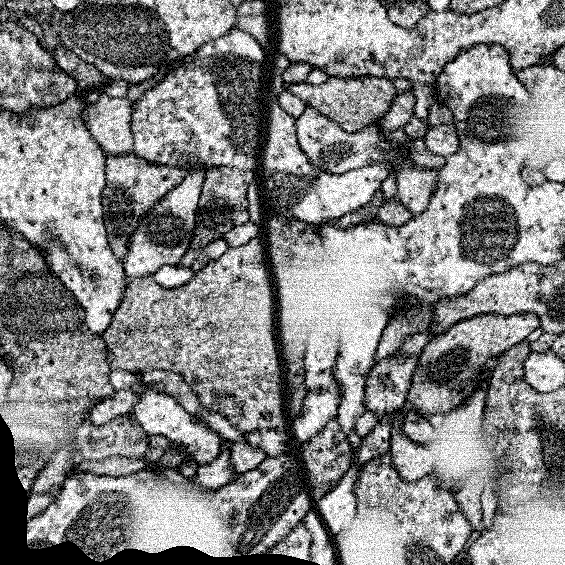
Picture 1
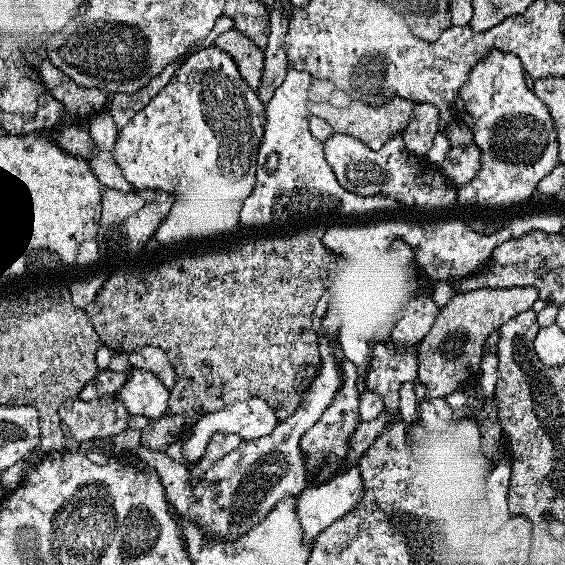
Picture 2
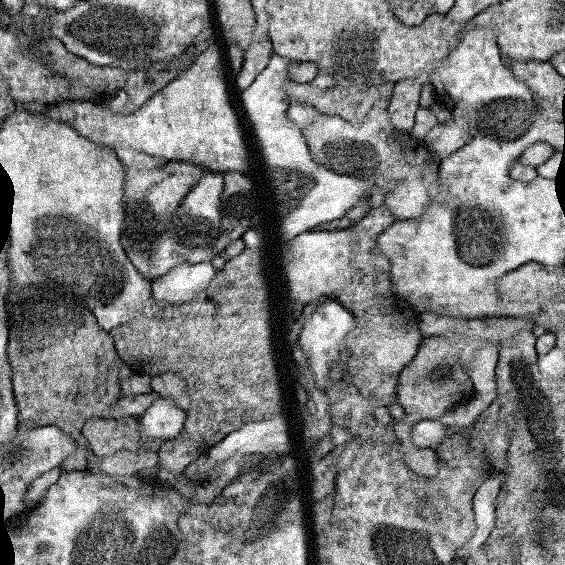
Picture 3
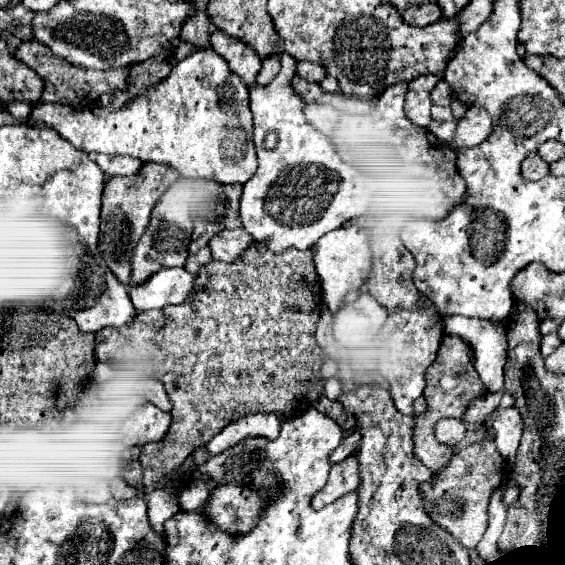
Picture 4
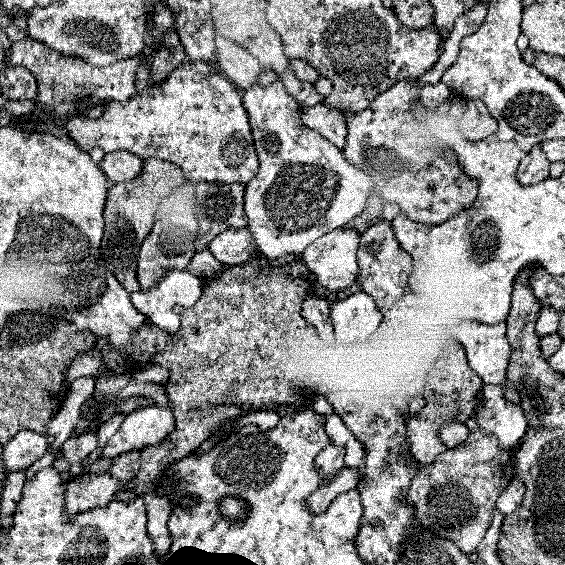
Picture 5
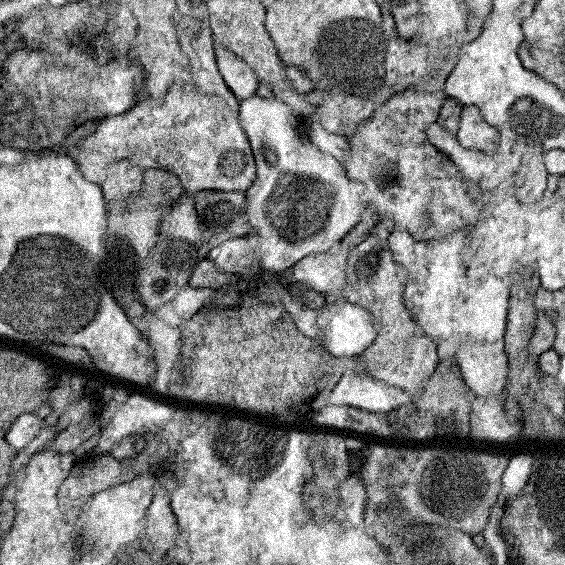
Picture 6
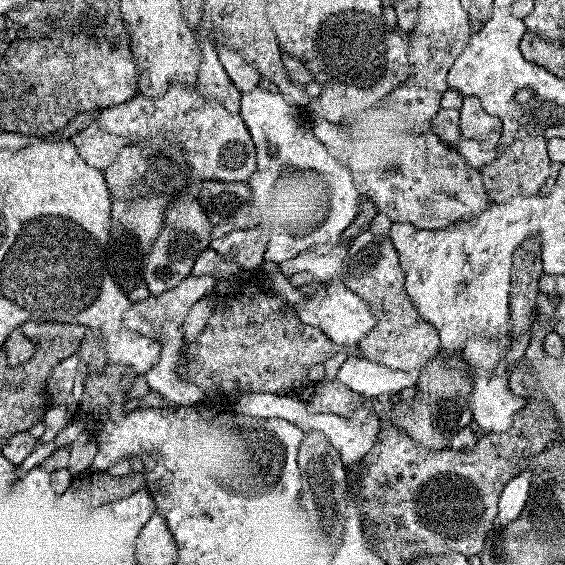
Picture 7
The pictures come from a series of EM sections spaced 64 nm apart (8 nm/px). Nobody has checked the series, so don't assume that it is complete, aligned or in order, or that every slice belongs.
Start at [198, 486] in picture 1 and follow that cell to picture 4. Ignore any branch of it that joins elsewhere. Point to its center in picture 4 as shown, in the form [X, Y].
[260, 425]

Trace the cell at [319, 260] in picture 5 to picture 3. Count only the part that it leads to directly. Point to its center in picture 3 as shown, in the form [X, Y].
[322, 267]

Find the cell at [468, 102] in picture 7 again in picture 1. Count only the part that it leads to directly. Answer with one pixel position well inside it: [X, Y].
[442, 140]

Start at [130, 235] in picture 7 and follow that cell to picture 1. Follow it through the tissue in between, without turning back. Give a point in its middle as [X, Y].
[134, 185]

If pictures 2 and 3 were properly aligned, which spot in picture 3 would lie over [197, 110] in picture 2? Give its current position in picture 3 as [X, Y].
[218, 94]

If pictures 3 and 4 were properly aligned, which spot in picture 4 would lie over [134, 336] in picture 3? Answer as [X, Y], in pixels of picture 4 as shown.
[115, 339]

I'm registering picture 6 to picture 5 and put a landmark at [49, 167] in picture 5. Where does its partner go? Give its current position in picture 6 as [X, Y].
[46, 185]

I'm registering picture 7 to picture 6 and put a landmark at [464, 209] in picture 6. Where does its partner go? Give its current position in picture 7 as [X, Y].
[466, 196]

